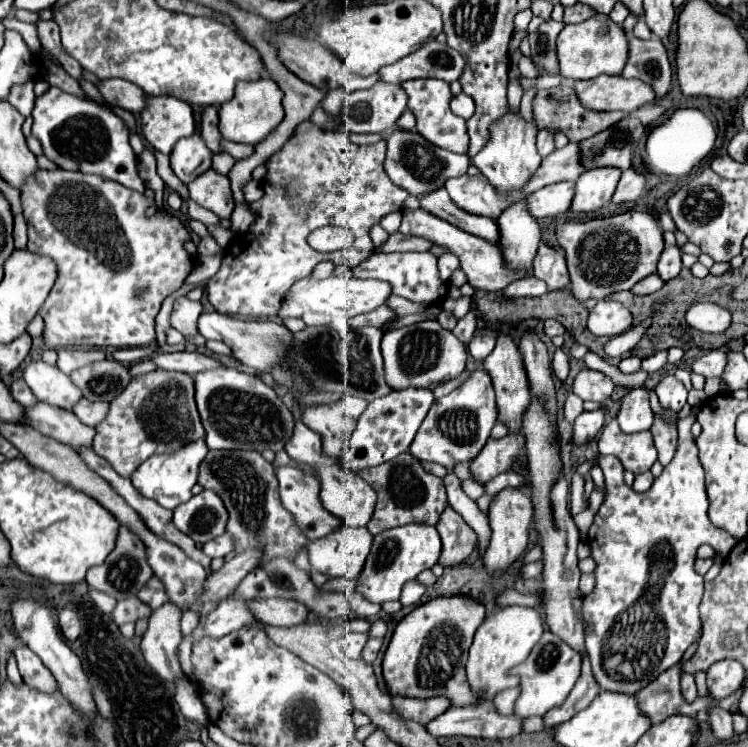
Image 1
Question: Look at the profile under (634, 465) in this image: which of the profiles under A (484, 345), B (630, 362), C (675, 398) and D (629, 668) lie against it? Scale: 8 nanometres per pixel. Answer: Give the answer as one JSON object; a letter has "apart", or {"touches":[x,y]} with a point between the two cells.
{"A":"apart","B":"apart","C":"apart","D":{"touches":[616,458]}}

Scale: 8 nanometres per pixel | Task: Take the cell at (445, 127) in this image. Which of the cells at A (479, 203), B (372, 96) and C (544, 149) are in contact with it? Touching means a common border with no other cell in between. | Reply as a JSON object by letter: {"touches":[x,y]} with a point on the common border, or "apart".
{"A":"apart","B":{"touches":[407,95]},"C":"apart"}

